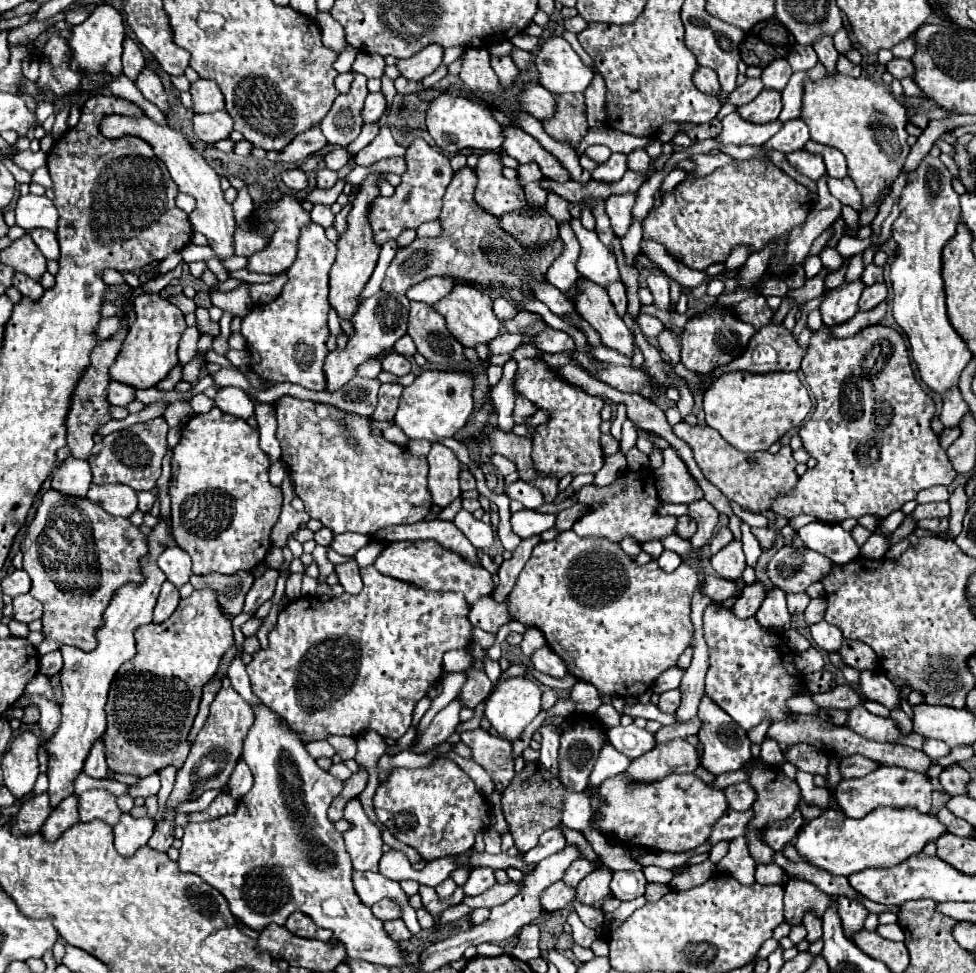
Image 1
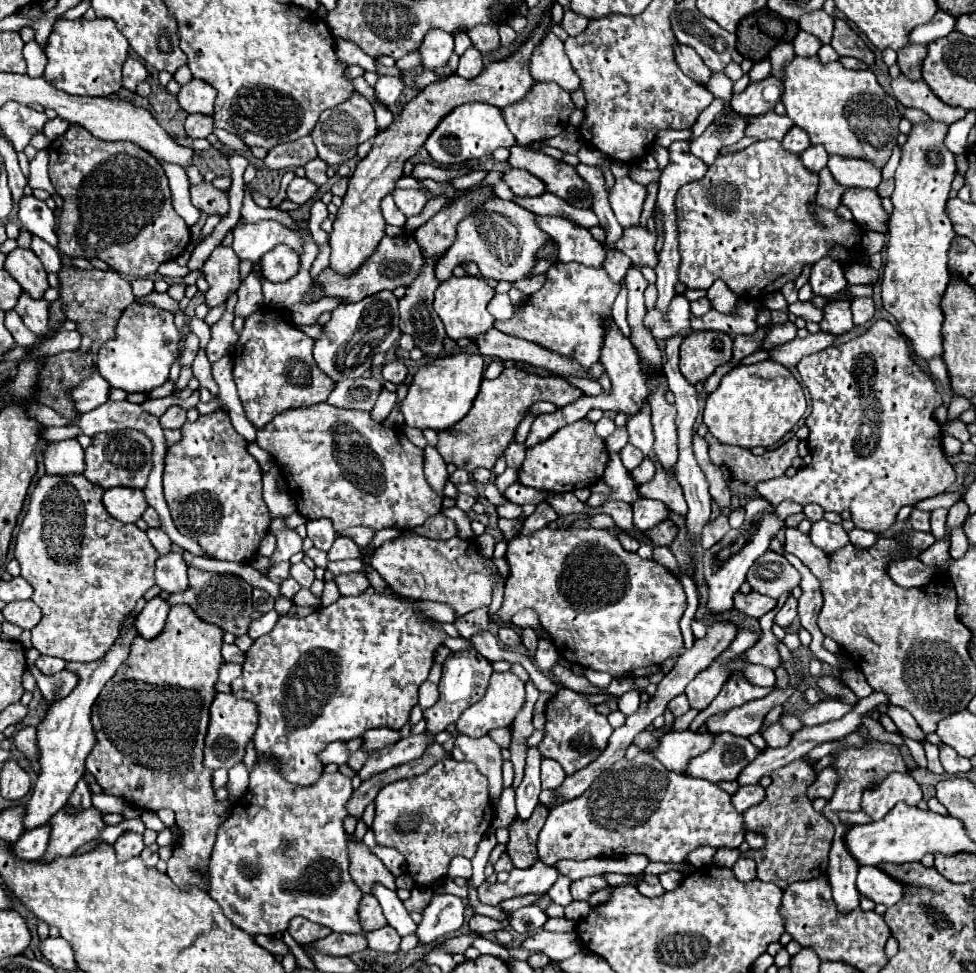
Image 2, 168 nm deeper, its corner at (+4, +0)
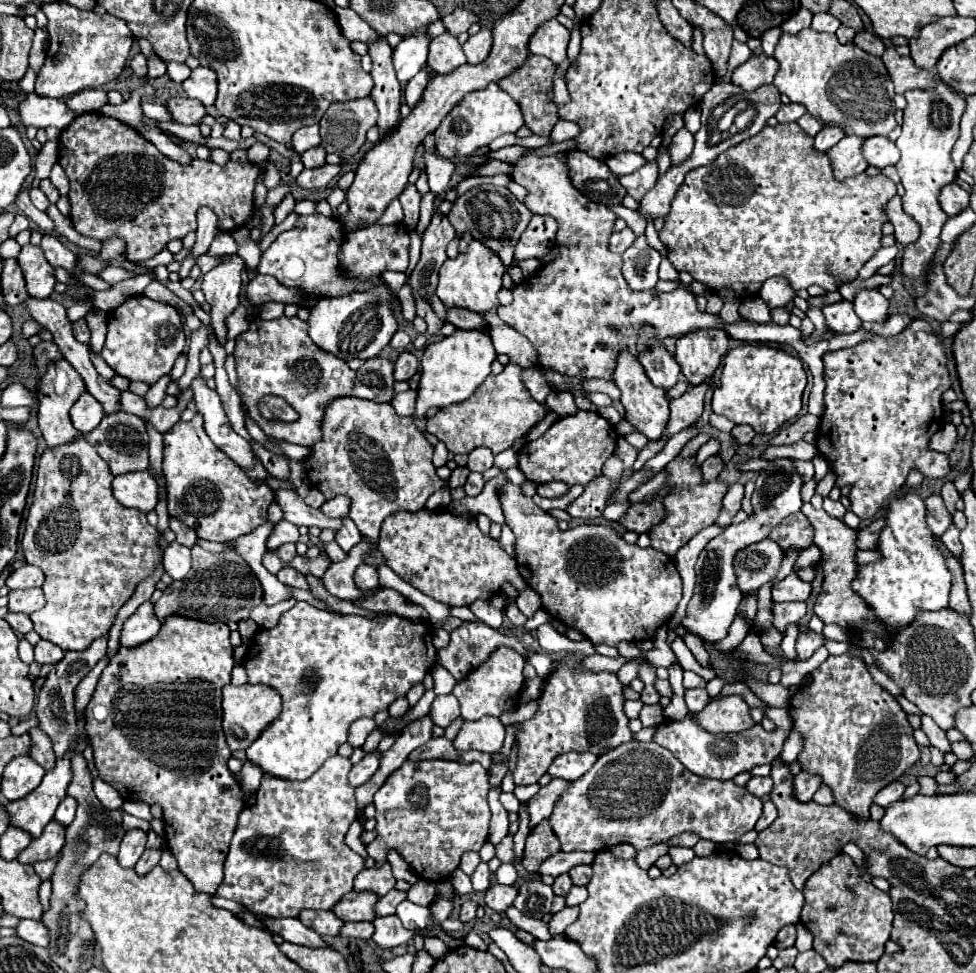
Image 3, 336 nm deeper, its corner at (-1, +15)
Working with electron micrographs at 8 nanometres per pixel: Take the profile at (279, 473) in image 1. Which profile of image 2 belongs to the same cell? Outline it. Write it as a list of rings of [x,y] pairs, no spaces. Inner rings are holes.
[[[274,520],[270,524],[270,528],[274,532],[278,532],[278,544],[276,544],[276,550],[272,554],[272,564],[278,564],[278,562],[284,562],[284,560],[290,560],[292,554],[296,552],[302,552],[302,538],[294,532],[294,530],[284,530],[284,520]]]

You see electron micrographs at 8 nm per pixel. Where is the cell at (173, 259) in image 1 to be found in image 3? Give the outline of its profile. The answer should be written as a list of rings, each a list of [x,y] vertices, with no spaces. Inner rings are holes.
[[[111,265],[111,267],[109,267],[109,269],[105,269],[99,277],[101,277],[101,279],[105,279],[107,283],[115,285],[115,283],[121,283],[121,281],[125,281],[125,279],[135,277],[135,273],[133,273],[133,271],[123,269],[123,267],[113,267],[113,265]]]

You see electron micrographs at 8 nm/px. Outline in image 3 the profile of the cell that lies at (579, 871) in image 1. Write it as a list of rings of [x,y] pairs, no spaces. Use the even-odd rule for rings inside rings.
[[[569,873],[559,875],[559,877],[555,879],[555,883],[553,883],[553,891],[555,891],[555,895],[563,895],[563,897],[569,893],[571,887],[573,887],[573,881],[571,881]]]

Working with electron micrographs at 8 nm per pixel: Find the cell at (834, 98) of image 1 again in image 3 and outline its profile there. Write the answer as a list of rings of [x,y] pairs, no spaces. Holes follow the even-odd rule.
[[[803,29],[803,33],[797,35],[783,33],[773,57],[751,55],[747,63],[735,69],[731,79],[733,85],[751,93],[761,85],[773,83],[793,103],[805,105],[823,125],[839,127],[845,135],[889,135],[897,127],[893,81],[879,57],[865,53],[853,43],[839,43],[831,33],[819,33],[813,29]]]

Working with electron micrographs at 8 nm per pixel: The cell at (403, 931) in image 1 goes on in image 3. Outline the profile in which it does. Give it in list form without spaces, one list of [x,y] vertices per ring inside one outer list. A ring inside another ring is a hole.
[[[387,915],[387,917],[377,917],[373,921],[375,925],[375,933],[373,933],[373,943],[383,947],[383,949],[393,949],[397,945],[407,943],[413,933],[409,929],[405,929],[399,921],[397,915]]]

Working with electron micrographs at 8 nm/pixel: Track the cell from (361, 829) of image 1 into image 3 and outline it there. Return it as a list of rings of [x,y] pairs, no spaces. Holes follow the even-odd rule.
[[[375,865],[375,867],[363,869],[355,877],[355,891],[359,891],[359,889],[371,889],[373,893],[379,893],[379,897],[383,897],[393,887],[395,887],[395,877],[391,873],[391,865],[383,865],[383,867]]]

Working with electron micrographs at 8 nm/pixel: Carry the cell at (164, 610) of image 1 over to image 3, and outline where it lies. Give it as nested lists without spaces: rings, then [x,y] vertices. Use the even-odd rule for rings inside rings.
[[[145,601],[137,611],[125,621],[121,631],[121,647],[135,647],[153,639],[161,629],[161,621],[155,617],[153,601]]]

